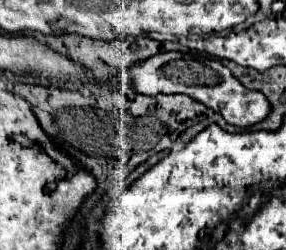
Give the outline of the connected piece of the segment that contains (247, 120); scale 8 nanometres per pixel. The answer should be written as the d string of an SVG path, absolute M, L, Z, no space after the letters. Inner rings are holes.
M161 52L149 56L147 60L135 62L129 66L131 86L139 94L157 96L157 94L187 94L193 100L209 106L215 112L223 110L223 118L229 124L247 128L267 116L267 98L253 90L241 86L241 82L223 66L219 60L213 60L199 52Z

